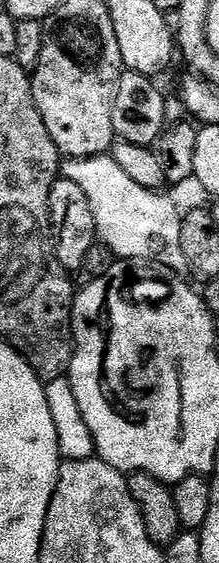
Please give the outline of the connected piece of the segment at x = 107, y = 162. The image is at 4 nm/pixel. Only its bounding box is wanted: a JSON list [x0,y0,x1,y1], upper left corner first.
[63,155,188,277]

